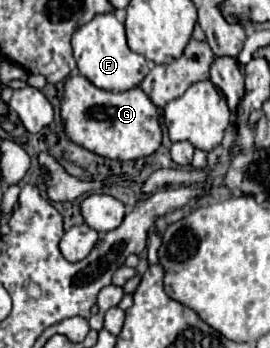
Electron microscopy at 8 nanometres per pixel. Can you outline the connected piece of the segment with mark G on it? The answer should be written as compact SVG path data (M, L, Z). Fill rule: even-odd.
M69 76L65 80L65 94L61 100L61 120L67 138L99 156L113 160L137 160L153 154L161 146L159 114L153 102L145 98L141 88L125 92L107 92L93 86L83 76Z

